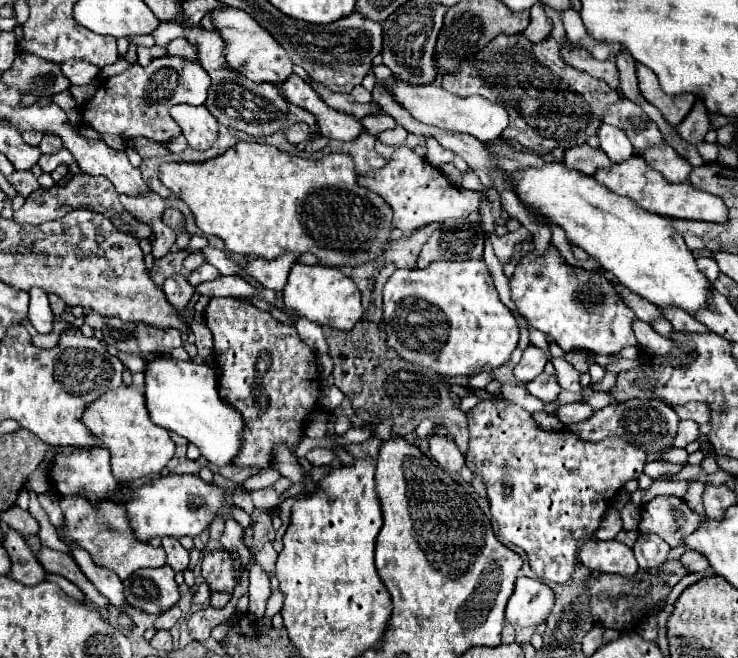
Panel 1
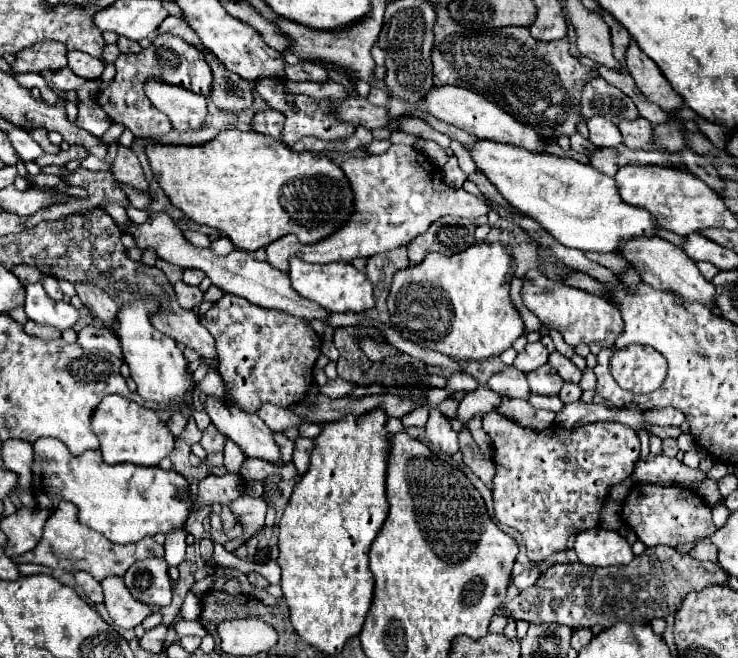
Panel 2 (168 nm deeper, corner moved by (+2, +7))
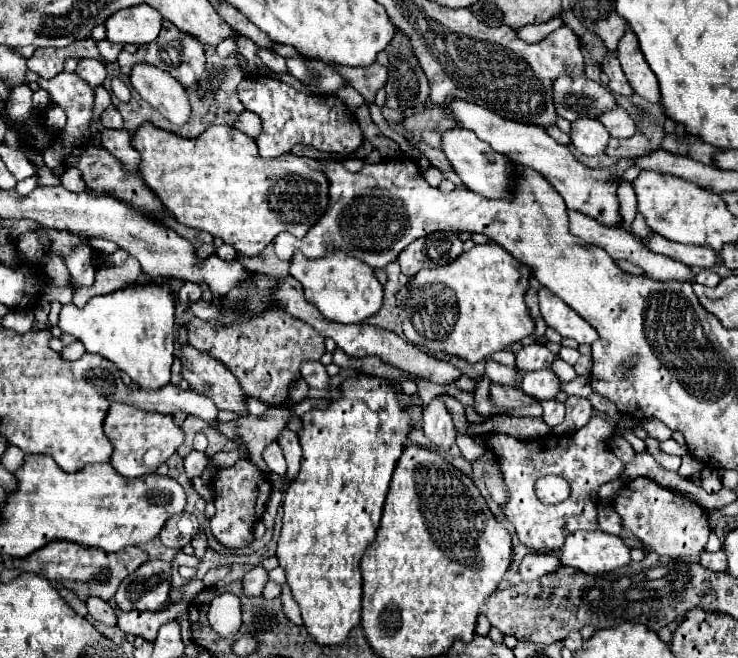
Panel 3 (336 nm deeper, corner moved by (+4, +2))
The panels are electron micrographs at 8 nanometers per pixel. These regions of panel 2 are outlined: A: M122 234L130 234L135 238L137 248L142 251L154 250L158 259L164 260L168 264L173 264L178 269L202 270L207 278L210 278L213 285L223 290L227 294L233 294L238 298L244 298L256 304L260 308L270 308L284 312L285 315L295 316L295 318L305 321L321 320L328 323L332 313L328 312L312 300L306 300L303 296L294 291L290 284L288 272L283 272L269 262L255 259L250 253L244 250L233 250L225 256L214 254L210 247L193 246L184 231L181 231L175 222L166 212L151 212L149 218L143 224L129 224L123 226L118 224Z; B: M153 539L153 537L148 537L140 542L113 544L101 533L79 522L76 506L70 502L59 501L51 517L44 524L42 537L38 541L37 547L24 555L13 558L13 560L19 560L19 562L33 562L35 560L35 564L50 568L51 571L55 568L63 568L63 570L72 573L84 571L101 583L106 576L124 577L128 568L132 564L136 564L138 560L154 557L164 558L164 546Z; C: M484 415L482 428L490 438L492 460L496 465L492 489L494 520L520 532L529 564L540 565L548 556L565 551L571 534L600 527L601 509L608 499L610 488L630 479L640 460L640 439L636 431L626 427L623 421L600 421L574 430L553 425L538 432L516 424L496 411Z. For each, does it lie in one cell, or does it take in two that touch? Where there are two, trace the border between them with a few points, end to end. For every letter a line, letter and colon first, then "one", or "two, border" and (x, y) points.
A: one
B: one
C: one

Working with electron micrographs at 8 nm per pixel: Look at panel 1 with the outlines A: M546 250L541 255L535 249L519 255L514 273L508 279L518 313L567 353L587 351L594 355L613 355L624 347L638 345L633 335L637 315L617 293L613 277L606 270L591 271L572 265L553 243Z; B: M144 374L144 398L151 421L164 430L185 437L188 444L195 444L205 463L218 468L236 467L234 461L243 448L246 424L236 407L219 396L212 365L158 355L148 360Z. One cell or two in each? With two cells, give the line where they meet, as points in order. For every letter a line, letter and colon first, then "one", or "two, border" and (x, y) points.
A: one
B: one

